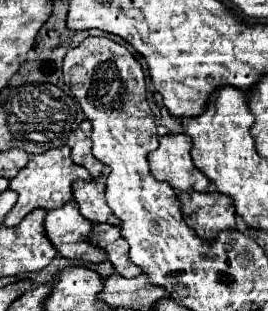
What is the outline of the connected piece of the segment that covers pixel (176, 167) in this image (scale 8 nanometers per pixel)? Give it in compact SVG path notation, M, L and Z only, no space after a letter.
M186 133L160 137L160 147L148 155L150 171L156 179L166 181L178 191L208 191L210 181L190 159L192 139Z

